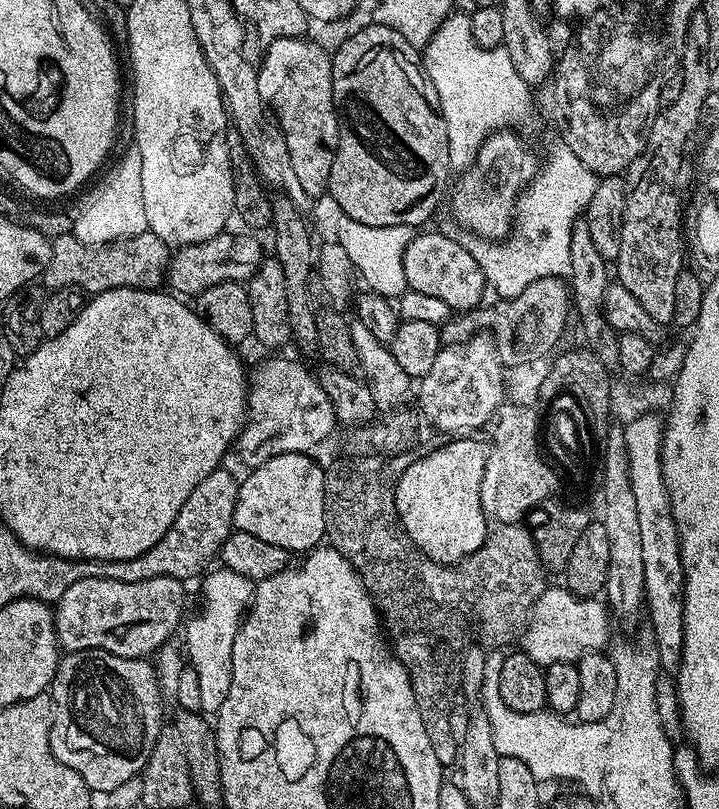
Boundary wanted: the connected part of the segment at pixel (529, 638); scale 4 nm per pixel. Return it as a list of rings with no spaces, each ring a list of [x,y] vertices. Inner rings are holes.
[[[566,586],[545,587],[532,607],[530,623],[524,629],[522,651],[542,666],[554,662],[576,664],[586,654],[607,649],[608,620],[610,621],[609,609],[599,599],[575,596]]]

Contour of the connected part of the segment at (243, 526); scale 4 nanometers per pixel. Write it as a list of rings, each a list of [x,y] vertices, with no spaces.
[[[287,452],[268,459],[256,469],[251,469],[237,487],[233,527],[253,534],[270,544],[291,553],[304,554],[317,547],[327,533],[325,526],[325,469],[309,453]]]

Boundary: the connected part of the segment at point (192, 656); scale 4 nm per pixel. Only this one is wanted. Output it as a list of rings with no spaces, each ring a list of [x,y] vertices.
[[[217,567],[217,572],[209,571],[203,577],[202,610],[187,621],[184,632],[184,644],[188,647],[187,663],[198,674],[198,690],[202,697],[202,709],[205,713],[219,712],[226,694],[230,694],[232,681],[232,663],[234,662],[234,638],[247,608],[255,595],[255,581],[226,567]]]

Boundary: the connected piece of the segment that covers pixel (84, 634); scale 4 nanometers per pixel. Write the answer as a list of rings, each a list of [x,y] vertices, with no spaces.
[[[169,576],[142,582],[82,578],[54,605],[56,643],[65,653],[102,650],[135,660],[151,657],[151,652],[158,651],[175,634],[176,627],[178,632],[185,619],[184,588],[185,581]]]

